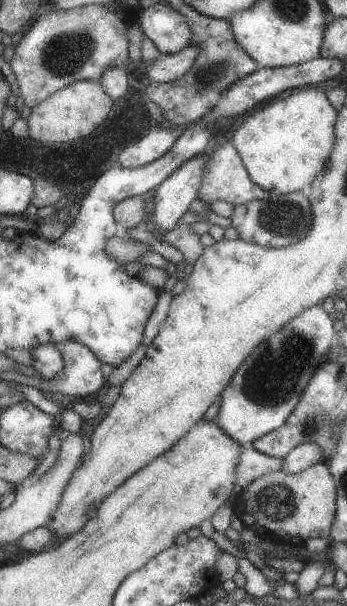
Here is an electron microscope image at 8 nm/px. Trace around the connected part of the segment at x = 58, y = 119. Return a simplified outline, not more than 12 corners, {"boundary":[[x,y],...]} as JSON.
{"boundary":[[78,80],[28,114],[28,137],[69,143],[102,124],[112,101]]}

